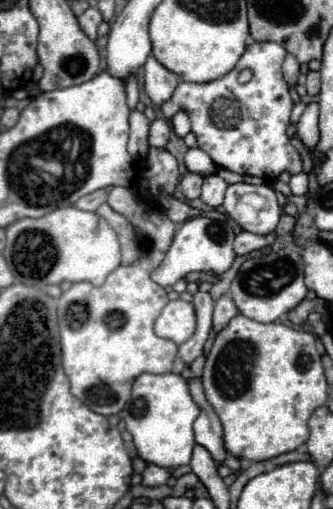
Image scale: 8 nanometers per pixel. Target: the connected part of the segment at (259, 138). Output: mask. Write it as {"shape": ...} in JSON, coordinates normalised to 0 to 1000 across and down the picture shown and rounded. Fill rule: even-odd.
{"shape":[[[832,83],[748,86],[712,130],[658,157],[580,165],[538,161],[520,189],[483,204],[483,220],[502,236],[538,216],[568,224],[592,287],[622,299],[658,330],[682,330],[712,342],[778,346],[796,354],[832,350],[844,338],[904,338],[904,310],[862,267],[874,228],[868,169],[844,149],[844,126],[862,98]],[[748,134],[760,153],[742,165],[718,165],[712,149]]]}

